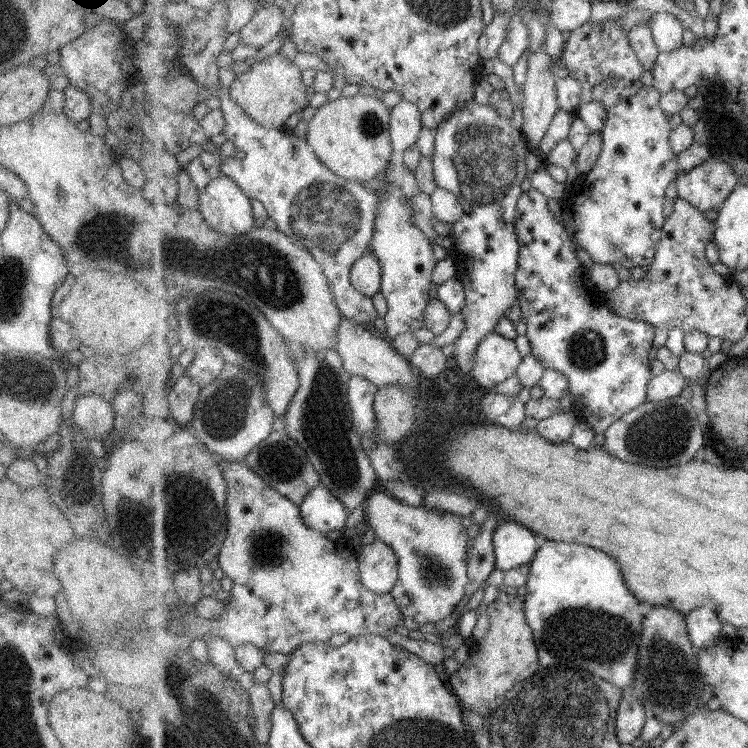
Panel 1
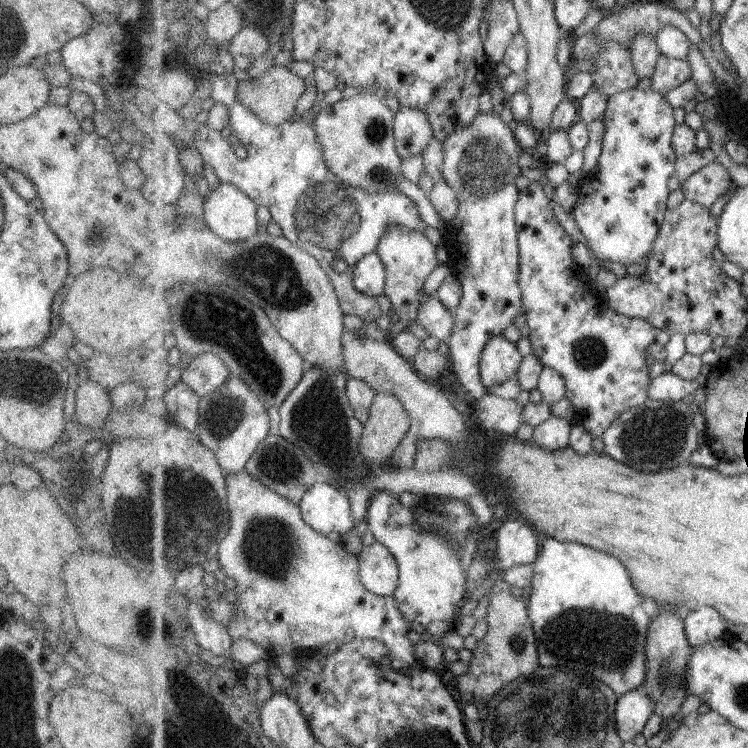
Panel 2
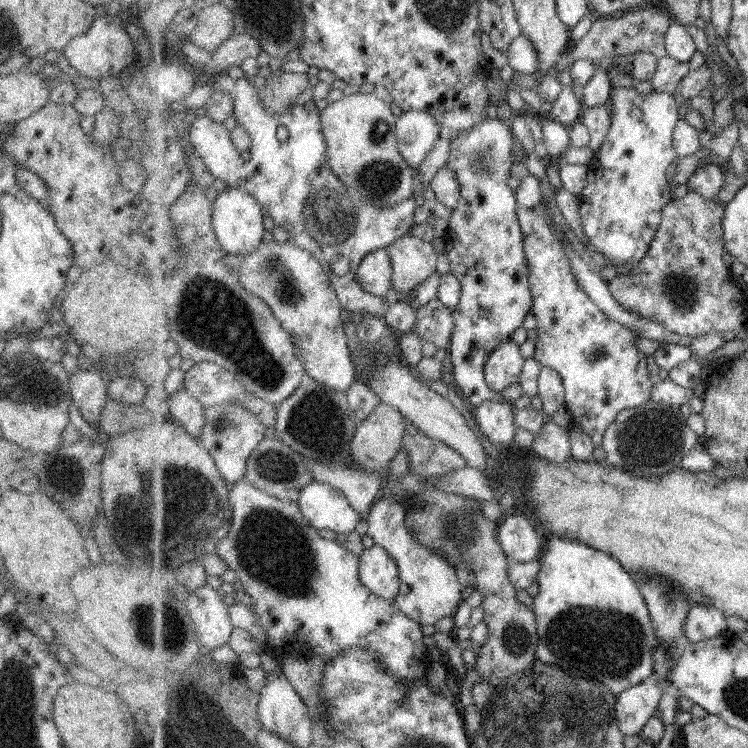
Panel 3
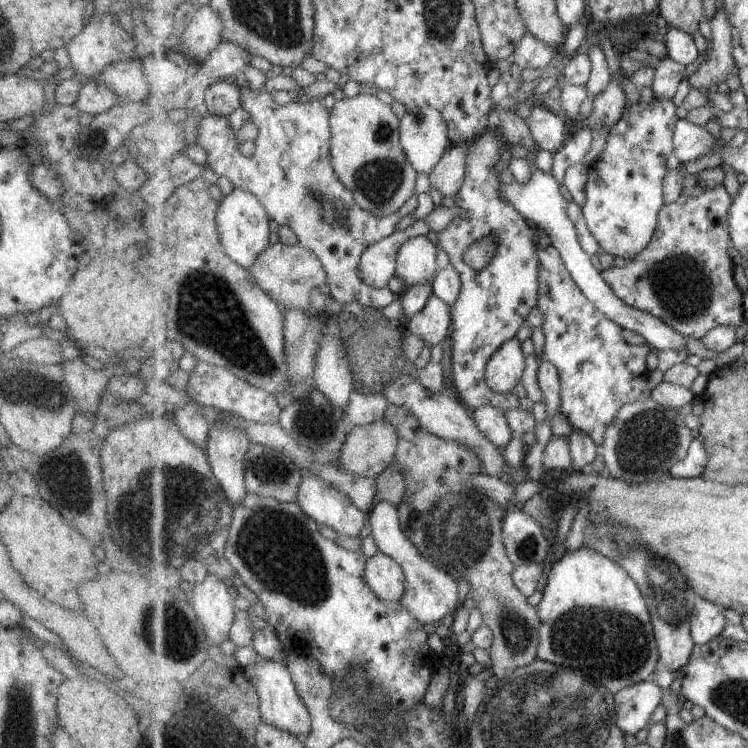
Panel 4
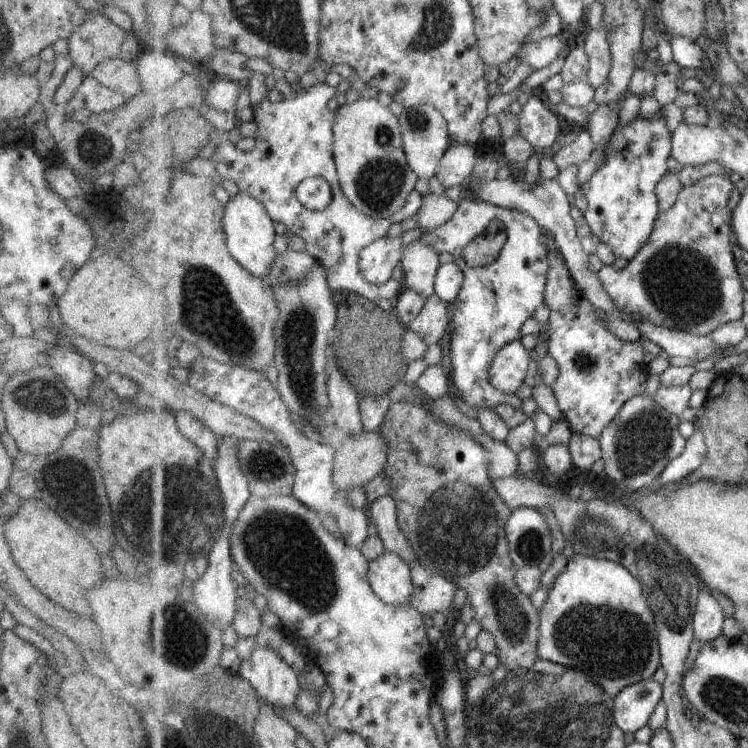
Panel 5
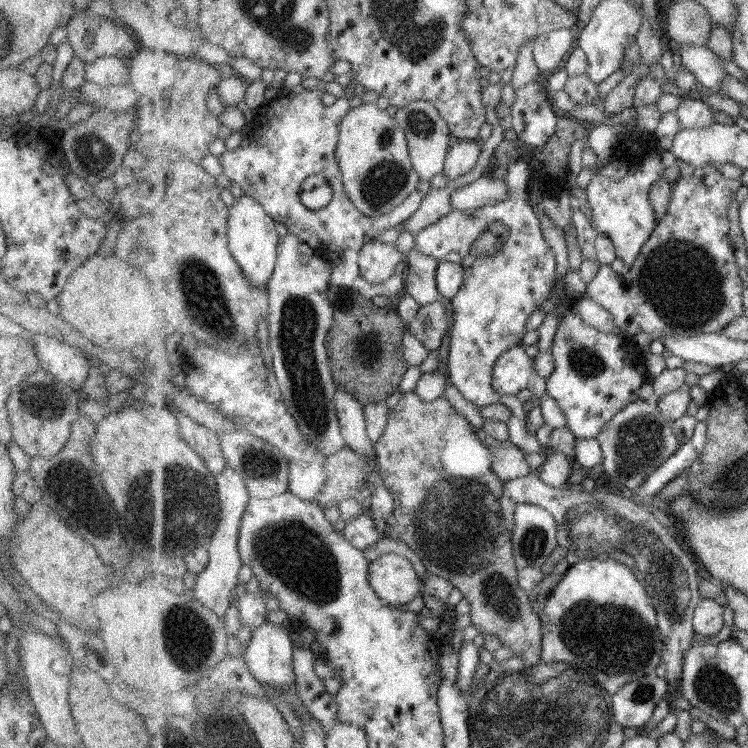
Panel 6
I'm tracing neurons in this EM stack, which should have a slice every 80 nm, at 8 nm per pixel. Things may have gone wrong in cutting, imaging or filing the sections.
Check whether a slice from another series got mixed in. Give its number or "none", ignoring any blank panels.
none

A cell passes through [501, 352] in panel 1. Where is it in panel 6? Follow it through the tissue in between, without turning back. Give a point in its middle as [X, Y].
[513, 372]

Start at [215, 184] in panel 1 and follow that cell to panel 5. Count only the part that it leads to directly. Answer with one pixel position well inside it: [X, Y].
[249, 229]

